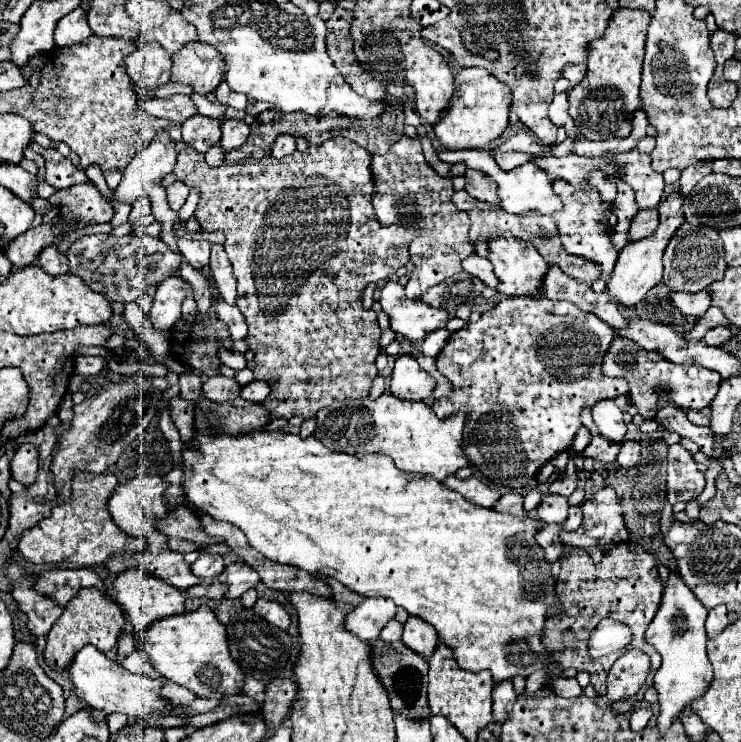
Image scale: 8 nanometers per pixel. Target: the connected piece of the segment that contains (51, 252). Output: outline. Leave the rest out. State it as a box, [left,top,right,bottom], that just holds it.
[37,237,69,275]

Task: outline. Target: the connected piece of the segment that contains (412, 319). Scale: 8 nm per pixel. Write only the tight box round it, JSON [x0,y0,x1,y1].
[379,281,449,341]

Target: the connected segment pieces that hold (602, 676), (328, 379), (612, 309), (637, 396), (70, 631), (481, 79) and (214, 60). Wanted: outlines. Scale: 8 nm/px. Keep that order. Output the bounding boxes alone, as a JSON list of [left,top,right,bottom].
[[543,545,663,695],[173,137,419,419],[543,265,627,329],[601,335,721,419],[43,589,125,671],[435,67,511,149],[171,43,225,95]]

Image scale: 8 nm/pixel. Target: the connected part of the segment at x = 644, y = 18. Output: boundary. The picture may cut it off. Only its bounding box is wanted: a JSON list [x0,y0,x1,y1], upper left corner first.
[569,9,651,141]

